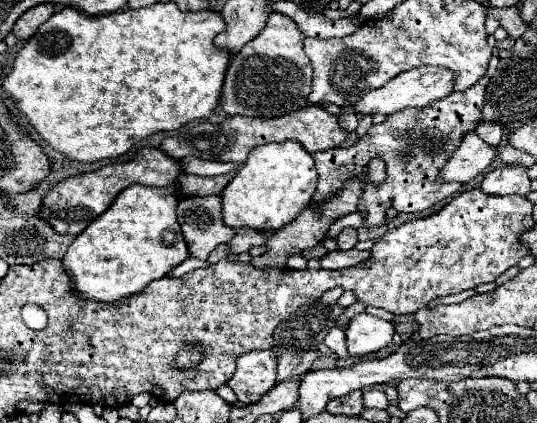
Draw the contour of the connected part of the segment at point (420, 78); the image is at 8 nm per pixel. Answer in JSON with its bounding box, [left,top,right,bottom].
[354,68,452,114]

